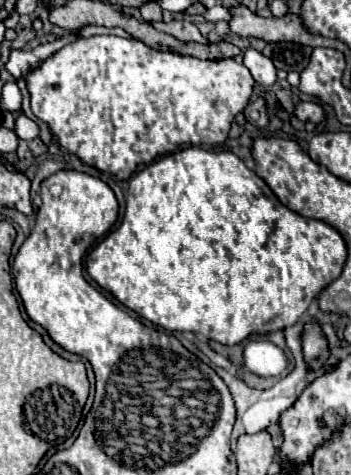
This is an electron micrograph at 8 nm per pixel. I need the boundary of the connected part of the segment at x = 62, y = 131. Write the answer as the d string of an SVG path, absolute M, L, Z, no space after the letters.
M95 35L77 39L55 51L37 71L29 73L31 111L37 119L49 123L55 141L77 155L83 163L115 175L119 181L131 179L155 159L169 155L185 145L219 145L227 139L237 113L249 103L253 77L243 63L235 59L201 61L195 57L157 51L137 39L117 35Z

